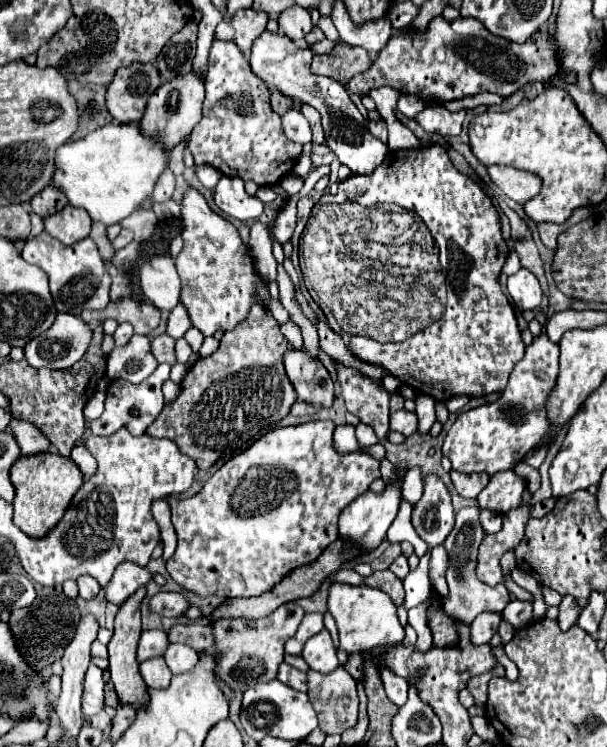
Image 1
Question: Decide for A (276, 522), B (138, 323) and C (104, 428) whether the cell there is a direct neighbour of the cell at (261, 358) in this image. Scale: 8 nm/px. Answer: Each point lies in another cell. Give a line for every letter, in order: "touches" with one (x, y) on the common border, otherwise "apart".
A: touches (255, 441)
B: apart
C: touches (156, 420)

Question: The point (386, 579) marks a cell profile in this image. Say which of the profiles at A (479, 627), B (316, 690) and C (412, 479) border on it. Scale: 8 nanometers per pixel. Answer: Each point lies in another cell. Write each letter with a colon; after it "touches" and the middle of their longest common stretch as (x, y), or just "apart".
A: apart
B: apart
C: apart

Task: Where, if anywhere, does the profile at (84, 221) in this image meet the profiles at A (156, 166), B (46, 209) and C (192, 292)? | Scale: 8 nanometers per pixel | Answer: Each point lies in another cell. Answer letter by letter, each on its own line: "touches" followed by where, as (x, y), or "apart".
A: touches (82, 209)
B: touches (57, 212)
C: apart

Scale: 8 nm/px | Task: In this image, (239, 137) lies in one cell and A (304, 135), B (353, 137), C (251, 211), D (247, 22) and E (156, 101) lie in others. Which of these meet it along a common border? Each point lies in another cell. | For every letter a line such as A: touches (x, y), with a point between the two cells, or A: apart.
A: touches (285, 134)
B: touches (257, 76)
C: touches (234, 177)
D: touches (237, 47)
E: touches (202, 111)

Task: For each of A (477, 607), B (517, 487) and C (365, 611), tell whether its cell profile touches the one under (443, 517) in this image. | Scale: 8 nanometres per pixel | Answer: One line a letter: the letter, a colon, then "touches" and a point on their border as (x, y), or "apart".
A: touches (451, 529)
B: apart
C: apart

